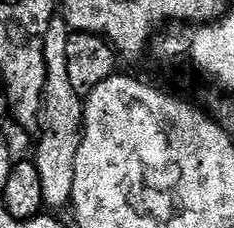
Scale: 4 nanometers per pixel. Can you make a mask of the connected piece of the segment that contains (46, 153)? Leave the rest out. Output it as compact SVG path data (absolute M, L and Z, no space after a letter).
M56 16L43 37L47 75L43 89L43 109L37 123L39 143L35 146L33 161L41 176L44 207L51 212L59 212L62 206L71 206L73 172L83 139L84 99L77 92L73 92L73 84L69 84L69 56L65 52L71 33L72 31L67 29L67 21L61 16Z

